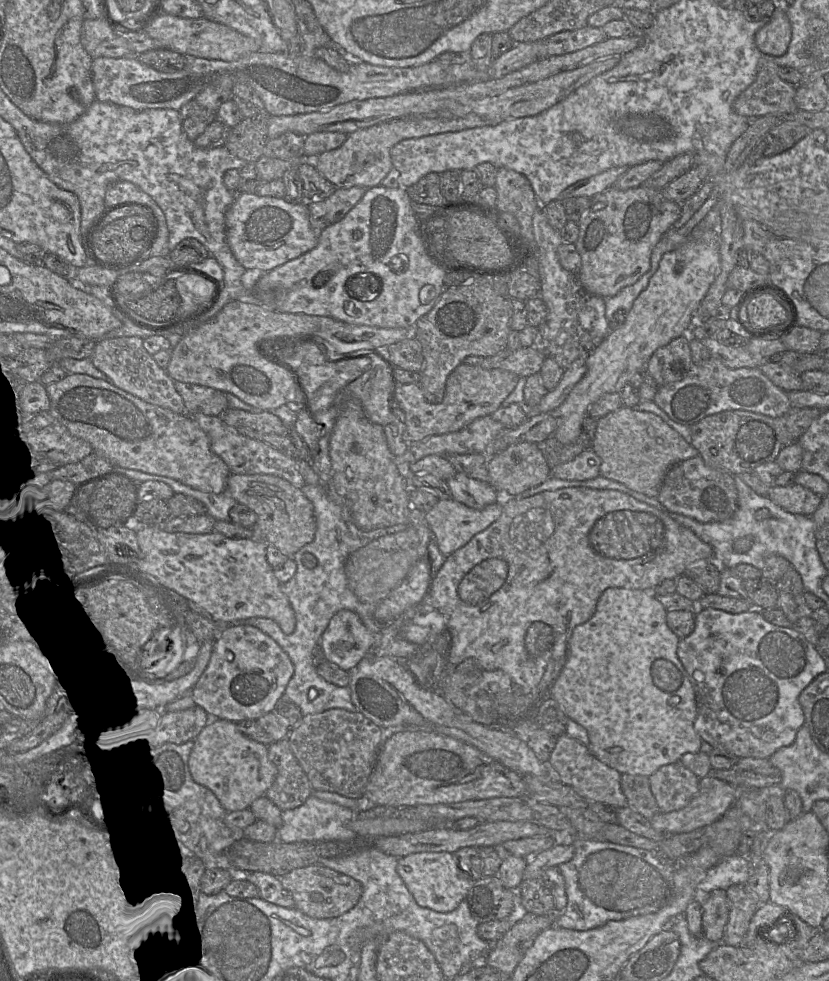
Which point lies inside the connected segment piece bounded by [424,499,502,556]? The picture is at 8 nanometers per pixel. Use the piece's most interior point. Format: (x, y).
(453, 524)

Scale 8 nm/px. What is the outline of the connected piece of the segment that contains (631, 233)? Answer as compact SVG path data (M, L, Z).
M644 186L623 191L610 187L591 197L575 242L582 262L577 277L583 288L605 299L634 284L649 271L655 246L681 212L682 206L666 199L662 190Z

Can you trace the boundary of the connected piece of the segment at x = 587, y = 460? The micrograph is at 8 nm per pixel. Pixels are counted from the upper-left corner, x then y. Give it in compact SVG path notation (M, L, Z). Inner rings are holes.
M592 448L586 449L573 460L551 469L551 477L563 480L590 480L600 475L601 459Z

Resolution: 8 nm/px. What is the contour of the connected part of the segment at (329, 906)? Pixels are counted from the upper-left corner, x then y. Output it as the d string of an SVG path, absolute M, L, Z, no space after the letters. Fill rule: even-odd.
M321 864L294 869L279 879L282 886L292 895L294 908L316 919L341 916L358 903L363 892L362 885L357 880Z

